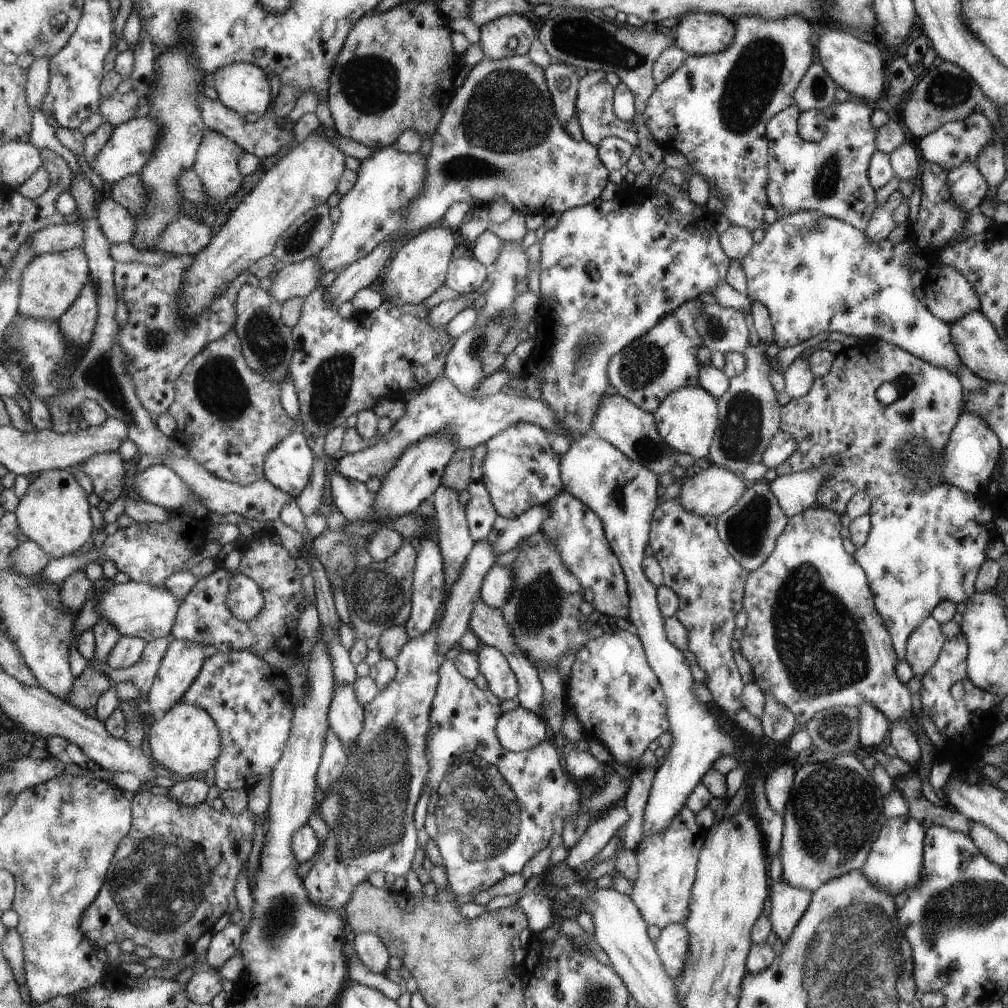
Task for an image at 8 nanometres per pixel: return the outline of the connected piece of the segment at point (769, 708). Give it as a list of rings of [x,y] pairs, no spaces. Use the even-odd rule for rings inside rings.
[[[765,693],[764,707],[760,716],[764,735],[769,740],[783,742],[798,727],[796,717],[784,704],[781,704],[770,694]]]

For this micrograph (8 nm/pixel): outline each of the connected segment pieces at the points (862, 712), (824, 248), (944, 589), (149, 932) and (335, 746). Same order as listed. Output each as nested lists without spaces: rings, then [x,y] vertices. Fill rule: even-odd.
[[[862,703],[857,706],[859,717],[859,749],[867,752],[868,750],[877,750],[881,744],[885,732],[889,730],[890,722],[886,716],[876,709],[871,703]]]
[[[796,211],[790,215],[777,218],[775,222],[769,225],[766,232],[763,233],[761,241],[757,242],[757,244],[753,243],[752,247],[747,251],[747,254],[745,254],[739,262],[746,276],[745,295],[751,300],[758,300],[767,308],[772,324],[773,342],[780,350],[787,348],[787,346],[795,346],[795,344],[799,344],[819,332],[841,332],[841,334],[856,336],[861,341],[879,339],[897,345],[905,352],[927,361],[930,365],[947,369],[950,373],[956,374],[962,362],[960,361],[959,353],[956,351],[955,345],[952,343],[950,326],[937,317],[934,317],[932,313],[929,312],[923,299],[917,300],[917,298],[913,296],[913,288],[911,288],[909,282],[911,272],[909,272],[905,264],[913,255],[919,255],[919,253],[916,252],[916,248],[916,245],[909,243],[907,240],[900,241],[898,244],[895,244],[895,246],[887,239],[870,241],[868,237],[864,236],[863,231],[853,228],[853,225],[848,225],[845,221],[818,214],[816,211]]]
[[[938,482],[936,485],[929,487],[922,493],[902,493],[901,491],[891,491],[880,494],[878,497],[870,500],[868,515],[871,518],[871,530],[868,532],[867,542],[863,546],[856,548],[853,556],[860,563],[861,568],[867,573],[868,585],[872,591],[872,596],[875,601],[877,612],[880,613],[881,620],[888,629],[888,633],[892,637],[892,647],[896,649],[896,655],[899,660],[904,660],[907,651],[908,636],[912,634],[916,626],[923,622],[924,618],[930,615],[933,607],[940,600],[950,600],[954,603],[965,602],[969,597],[975,594],[975,580],[977,578],[979,568],[983,566],[985,558],[985,548],[987,543],[998,537],[993,524],[993,512],[991,505],[983,506],[979,499],[975,498],[974,494],[962,491],[960,488],[954,487],[949,483]]]
[[[137,791],[133,794],[132,798],[132,830],[128,831],[128,834],[121,839],[120,847],[117,849],[112,867],[108,870],[108,879],[105,881],[100,895],[97,896],[88,906],[87,911],[84,912],[83,920],[80,922],[83,932],[97,948],[104,948],[105,944],[111,944],[111,942],[121,944],[122,940],[131,940],[135,948],[137,946],[148,948],[153,956],[158,956],[161,960],[177,960],[181,956],[191,952],[197,938],[204,932],[211,932],[213,922],[217,920],[217,916],[221,912],[230,914],[230,912],[236,909],[235,896],[233,896],[233,882],[235,882],[235,876],[243,868],[243,862],[245,862],[245,858],[249,854],[249,848],[251,848],[253,842],[255,821],[256,817],[247,808],[238,816],[234,816],[226,807],[221,810],[214,810],[204,802],[188,807],[177,804],[167,795],[156,796],[149,793],[149,791]]]
[[[328,731],[316,771],[316,785],[319,791],[328,789],[346,765],[346,750],[337,740],[337,735]]]

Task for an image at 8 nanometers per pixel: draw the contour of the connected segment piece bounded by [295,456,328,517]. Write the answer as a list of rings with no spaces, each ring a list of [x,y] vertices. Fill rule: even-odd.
[[[317,456],[313,464],[311,478],[307,486],[296,496],[296,505],[304,517],[316,514],[315,509],[321,504],[322,491],[327,486],[328,474],[325,463]]]

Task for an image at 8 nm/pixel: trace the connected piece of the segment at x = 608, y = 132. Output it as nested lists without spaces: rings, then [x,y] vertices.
[[[587,70],[587,74],[578,80],[578,91],[574,111],[583,138],[589,144],[597,146],[600,140],[615,137],[627,141],[635,148],[639,142],[639,137],[636,133],[636,124],[633,122],[623,122],[615,116],[612,105],[613,94],[614,87],[605,82],[605,71],[603,70]]]

